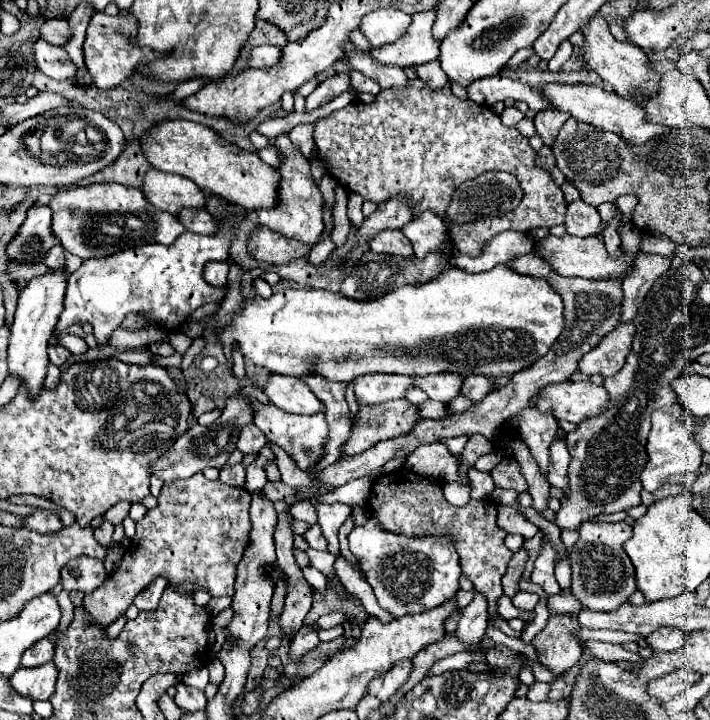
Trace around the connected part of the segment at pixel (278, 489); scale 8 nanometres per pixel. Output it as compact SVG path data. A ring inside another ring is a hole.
M276 480L276 482L268 482L262 492L266 494L268 500L284 500L288 506L296 504L298 500L292 500L292 488L288 484L284 484L282 480Z

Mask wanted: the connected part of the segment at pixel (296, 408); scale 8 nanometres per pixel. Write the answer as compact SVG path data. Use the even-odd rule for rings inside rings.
M272 374L268 384L264 386L266 394L270 396L272 404L290 412L290 414L318 414L324 412L324 404L318 400L316 394L304 384L302 378L292 376L276 376Z

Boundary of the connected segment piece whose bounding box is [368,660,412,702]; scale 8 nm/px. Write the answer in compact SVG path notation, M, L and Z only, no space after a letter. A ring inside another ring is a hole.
M400 660L386 674L378 676L368 684L368 694L380 698L382 702L388 702L390 696L394 696L404 686L410 672L412 672L412 660Z

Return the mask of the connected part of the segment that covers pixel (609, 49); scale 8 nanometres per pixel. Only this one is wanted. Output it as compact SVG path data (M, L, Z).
M602 14L592 16L592 20L582 28L586 40L584 40L584 58L588 60L590 68L604 80L608 82L614 92L624 98L624 100L632 100L636 104L644 104L648 100L652 100L658 90L660 90L660 74L652 68L650 58L646 56L646 52L642 48L636 48L628 42L618 42L614 40L614 36L608 32L608 24L604 22Z

